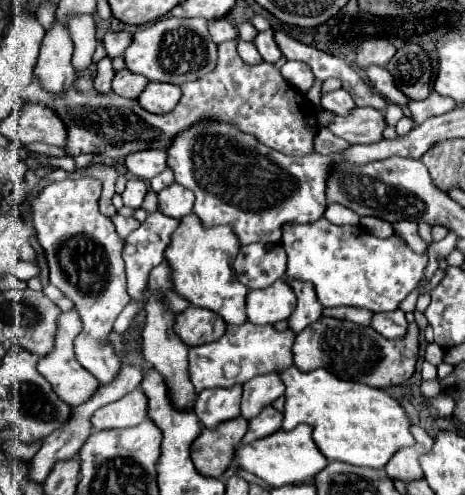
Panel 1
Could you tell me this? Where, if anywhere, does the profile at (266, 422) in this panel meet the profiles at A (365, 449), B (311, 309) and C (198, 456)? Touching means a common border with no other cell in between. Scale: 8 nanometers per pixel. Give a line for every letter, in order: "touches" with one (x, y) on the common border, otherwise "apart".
A: touches (282, 420)
B: apart
C: touches (245, 433)

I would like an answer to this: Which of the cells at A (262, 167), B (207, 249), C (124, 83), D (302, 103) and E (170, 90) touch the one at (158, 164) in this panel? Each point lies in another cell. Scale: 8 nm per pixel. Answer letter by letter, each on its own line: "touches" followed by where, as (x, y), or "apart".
A: touches (166, 158)
B: apart
C: apart
D: touches (144, 149)
E: apart

